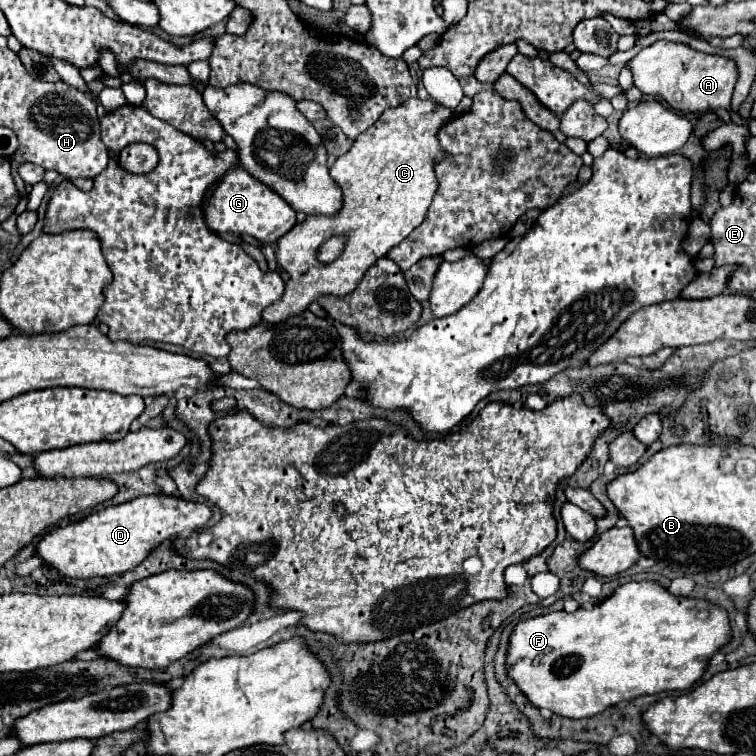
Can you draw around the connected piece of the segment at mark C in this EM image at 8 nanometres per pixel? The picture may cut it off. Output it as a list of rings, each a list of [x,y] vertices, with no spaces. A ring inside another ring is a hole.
[[[412,98],[398,108],[386,110],[374,122],[374,126],[370,126],[368,132],[360,134],[360,138],[354,140],[350,152],[346,152],[334,162],[334,166],[330,168],[330,176],[338,182],[342,190],[342,210],[336,216],[308,216],[304,222],[298,222],[288,234],[284,234],[276,242],[276,248],[274,248],[276,262],[284,272],[288,272],[290,280],[286,282],[286,290],[282,298],[276,304],[264,308],[262,312],[264,324],[284,322],[284,318],[304,312],[312,302],[320,298],[320,294],[336,294],[336,296],[350,294],[360,284],[360,278],[364,278],[368,268],[378,258],[384,258],[392,246],[398,246],[414,228],[422,224],[426,210],[432,202],[432,196],[438,188],[438,180],[432,166],[436,160],[444,158],[444,152],[438,146],[436,132],[440,130],[440,126],[444,126],[450,120],[450,116],[452,116],[452,110],[438,106],[430,98],[426,100]],[[332,236],[346,238],[344,250],[334,262],[324,264],[318,260],[318,252],[320,252],[320,246]]]

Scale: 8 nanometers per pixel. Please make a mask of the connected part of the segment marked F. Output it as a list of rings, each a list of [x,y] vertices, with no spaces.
[[[652,580],[626,582],[594,608],[580,608],[574,614],[550,612],[520,622],[510,638],[510,678],[538,708],[548,708],[566,718],[586,718],[606,708],[644,694],[692,688],[710,664],[710,658],[732,640],[728,612],[702,598],[674,596]]]

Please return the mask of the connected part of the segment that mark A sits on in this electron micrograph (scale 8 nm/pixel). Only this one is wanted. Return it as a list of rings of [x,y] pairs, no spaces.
[[[658,40],[640,50],[640,54],[630,60],[630,66],[634,74],[634,86],[640,88],[642,94],[664,98],[676,110],[696,114],[710,108],[730,110],[734,86],[738,82],[738,66],[726,56],[700,52],[684,42]]]

